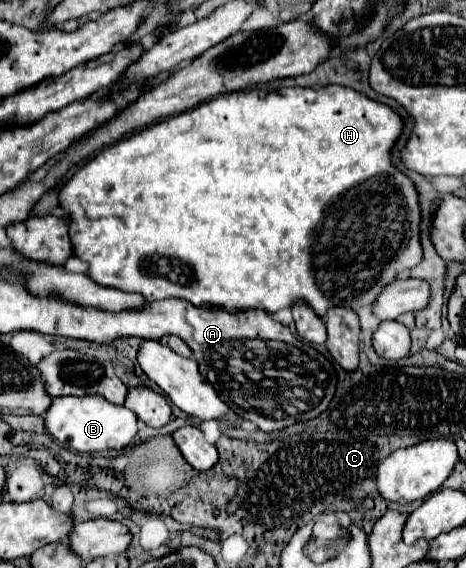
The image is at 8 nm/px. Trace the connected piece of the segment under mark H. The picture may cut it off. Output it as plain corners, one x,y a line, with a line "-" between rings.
328,84
324,88
278,88
262,90
250,88
218,96
194,110
164,118
130,138
118,140
118,144
102,148
92,160
88,160
60,190
58,204
68,212
68,234
72,252
76,258
88,264
90,278
100,286
120,288
126,292
138,292
148,302
182,298
194,306
224,306
236,312
238,308
264,308
276,312
292,306
296,300
308,302
318,316
324,316
330,306
370,306
388,282
402,270
414,268
422,260
420,248
420,208
418,194
412,182
390,164
390,148
402,132
402,118
386,104
374,102
364,94

